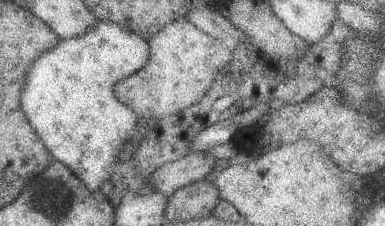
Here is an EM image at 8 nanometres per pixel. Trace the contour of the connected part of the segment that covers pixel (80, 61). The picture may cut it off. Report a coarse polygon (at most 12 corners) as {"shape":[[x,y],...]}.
{"shape":[[111,21],[35,59],[21,109],[88,191],[138,116],[147,42]]}

